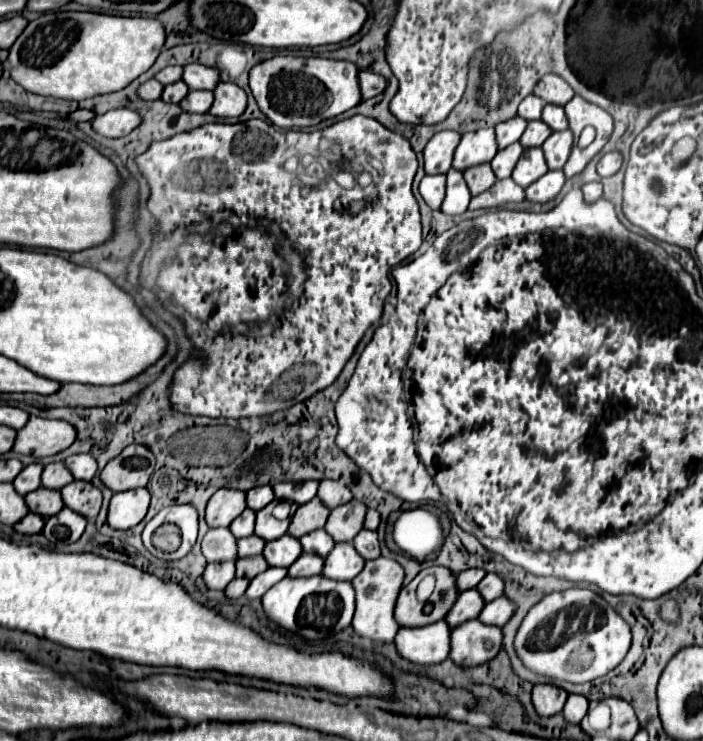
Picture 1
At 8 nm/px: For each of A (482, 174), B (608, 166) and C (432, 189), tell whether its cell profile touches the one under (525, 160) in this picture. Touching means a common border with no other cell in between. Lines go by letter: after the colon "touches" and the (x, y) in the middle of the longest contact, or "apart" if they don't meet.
A: apart
B: apart
C: apart

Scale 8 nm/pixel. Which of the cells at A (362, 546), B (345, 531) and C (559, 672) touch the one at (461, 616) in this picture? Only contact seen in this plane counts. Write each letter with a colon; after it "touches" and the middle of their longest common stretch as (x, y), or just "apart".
A: apart
B: apart
C: apart

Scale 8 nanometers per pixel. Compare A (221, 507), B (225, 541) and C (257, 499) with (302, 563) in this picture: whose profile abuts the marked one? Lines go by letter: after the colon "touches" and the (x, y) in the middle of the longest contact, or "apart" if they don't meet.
A: apart
B: apart
C: apart

